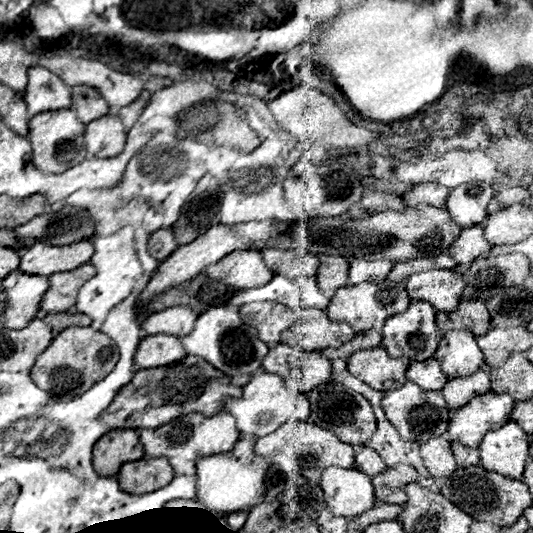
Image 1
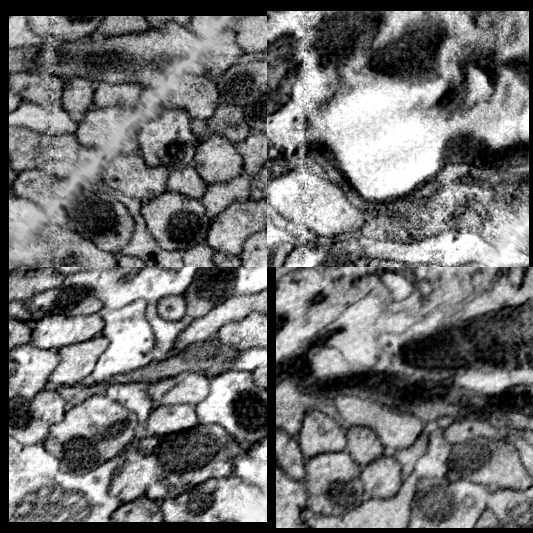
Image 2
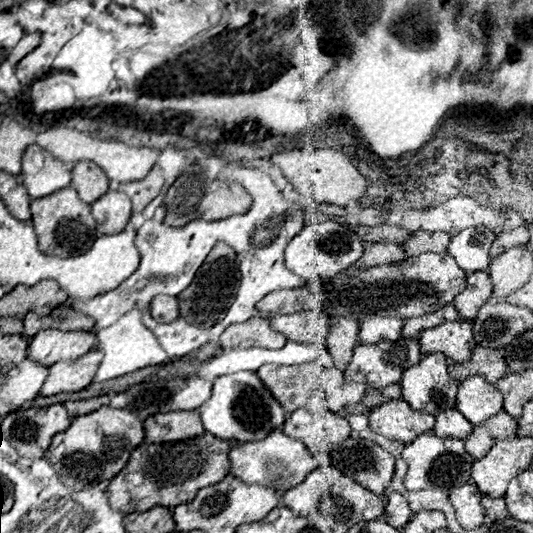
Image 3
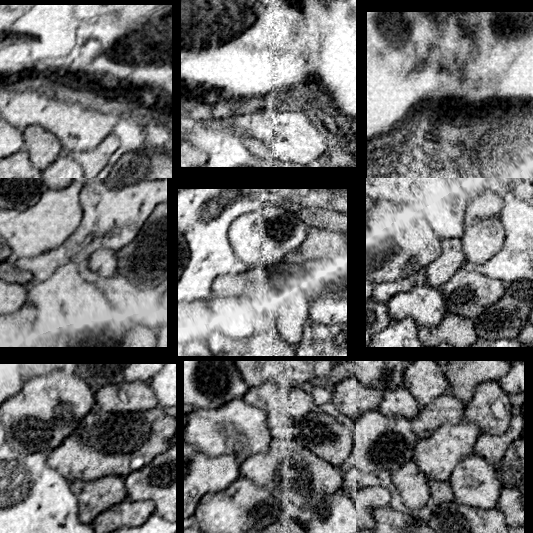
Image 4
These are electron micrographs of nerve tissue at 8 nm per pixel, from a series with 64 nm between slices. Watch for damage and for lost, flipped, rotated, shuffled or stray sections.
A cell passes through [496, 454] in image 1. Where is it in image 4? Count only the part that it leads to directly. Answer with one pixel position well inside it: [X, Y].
[475, 482]

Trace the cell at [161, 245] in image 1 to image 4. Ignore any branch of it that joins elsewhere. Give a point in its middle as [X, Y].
[104, 263]

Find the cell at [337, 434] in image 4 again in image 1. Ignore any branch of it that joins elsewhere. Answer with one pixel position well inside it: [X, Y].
[335, 408]

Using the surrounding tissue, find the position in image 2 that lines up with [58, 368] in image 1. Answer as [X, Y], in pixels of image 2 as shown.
[75, 439]

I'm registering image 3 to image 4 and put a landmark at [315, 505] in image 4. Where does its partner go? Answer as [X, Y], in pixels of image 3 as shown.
[356, 530]

